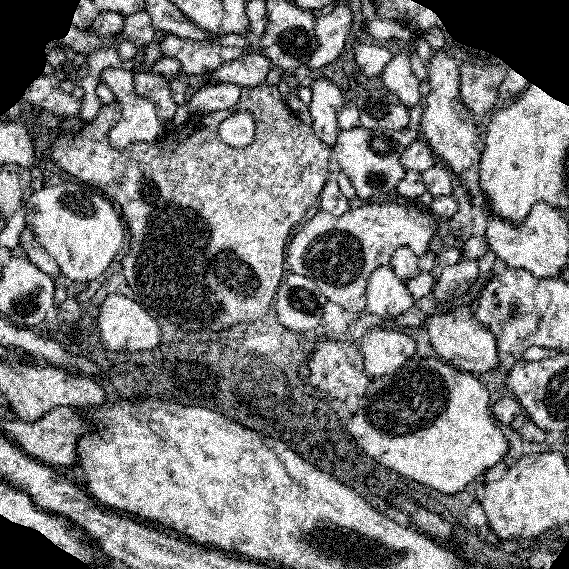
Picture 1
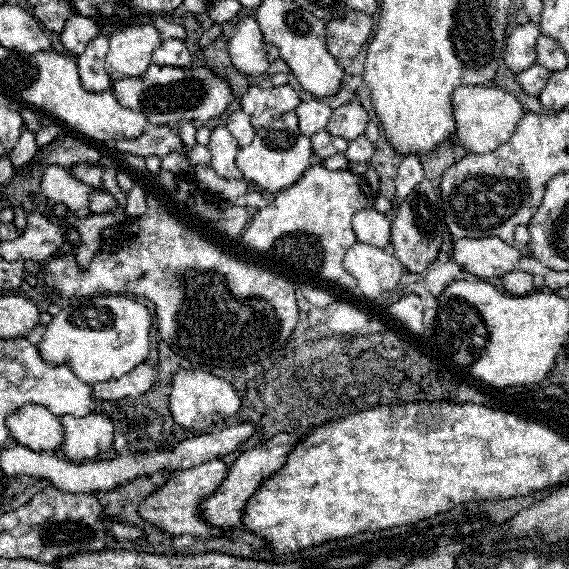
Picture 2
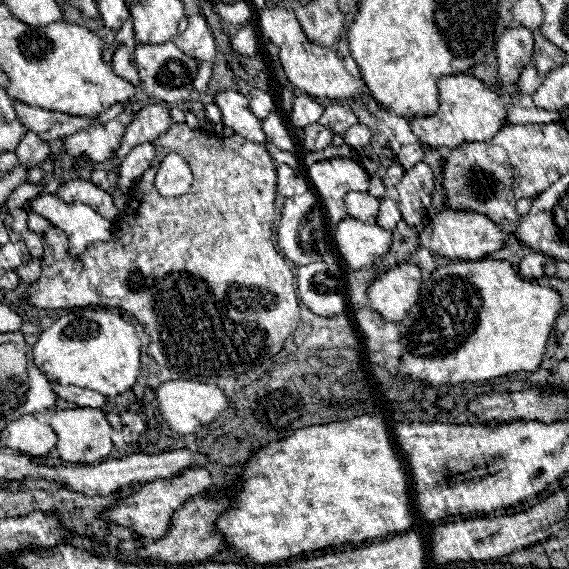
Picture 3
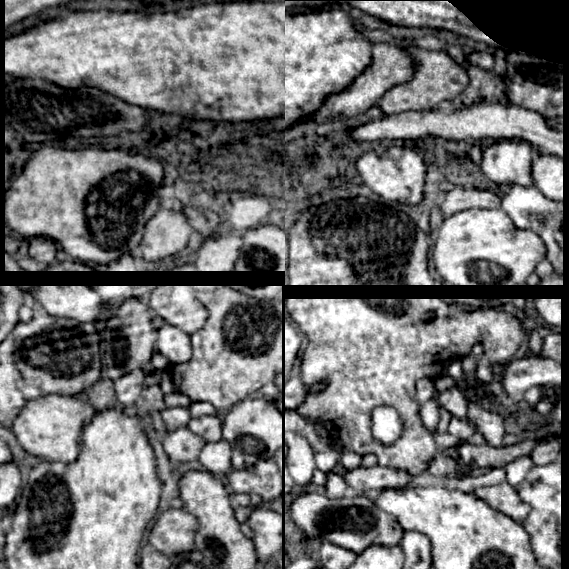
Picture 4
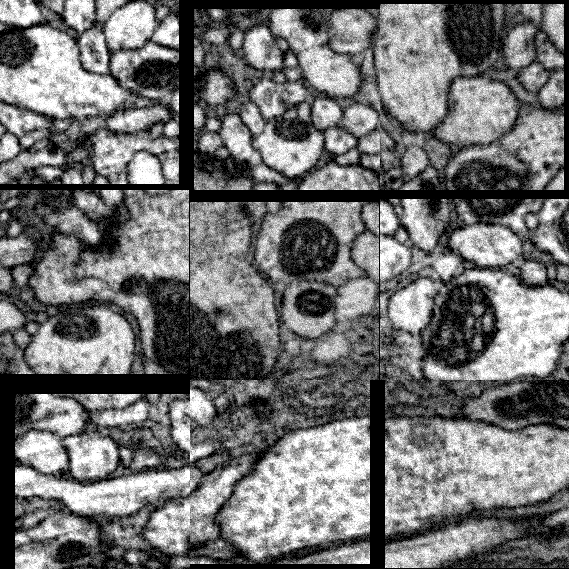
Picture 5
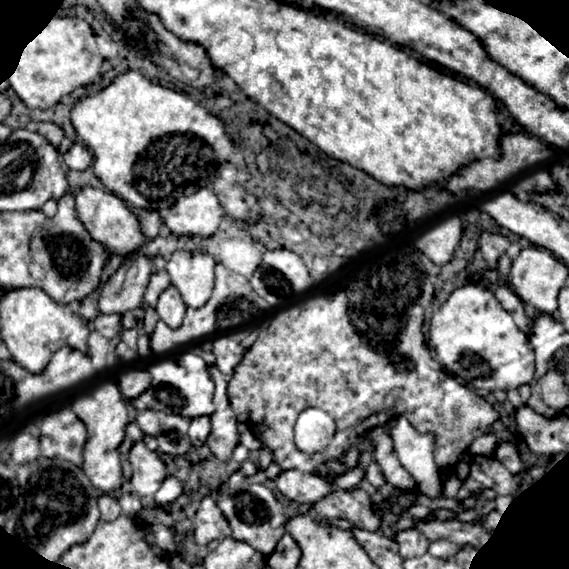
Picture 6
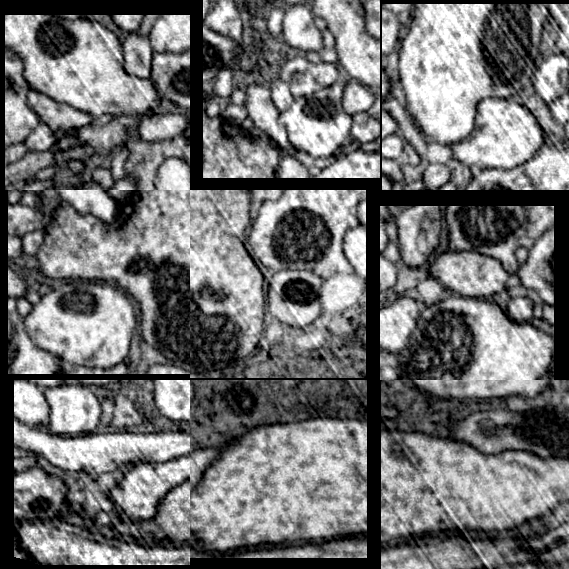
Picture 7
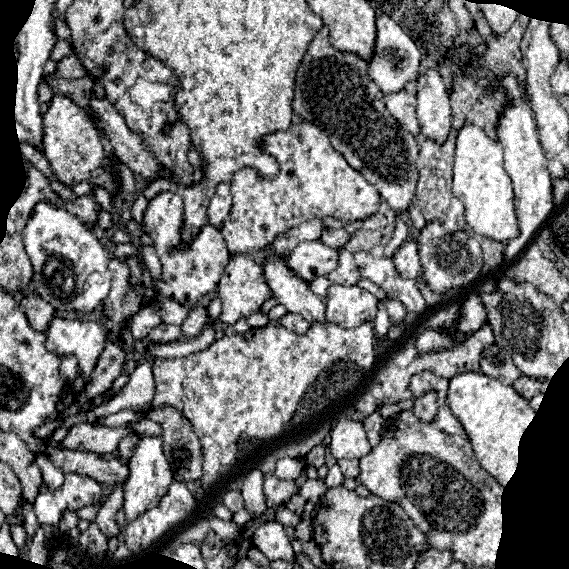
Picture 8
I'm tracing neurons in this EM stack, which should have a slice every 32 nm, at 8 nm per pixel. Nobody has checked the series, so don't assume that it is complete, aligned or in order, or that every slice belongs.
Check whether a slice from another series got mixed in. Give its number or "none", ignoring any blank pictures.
8

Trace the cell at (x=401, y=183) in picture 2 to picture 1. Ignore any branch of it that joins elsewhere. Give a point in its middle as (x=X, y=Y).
(x=475, y=248)

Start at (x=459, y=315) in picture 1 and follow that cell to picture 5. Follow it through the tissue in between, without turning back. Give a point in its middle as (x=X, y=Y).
(x=488, y=246)

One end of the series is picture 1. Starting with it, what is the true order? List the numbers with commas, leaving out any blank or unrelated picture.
1, 3, 6, 7, 5, 4, 2

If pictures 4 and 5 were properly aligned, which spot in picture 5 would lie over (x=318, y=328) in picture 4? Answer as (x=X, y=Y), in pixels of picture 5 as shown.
(x=237, y=275)

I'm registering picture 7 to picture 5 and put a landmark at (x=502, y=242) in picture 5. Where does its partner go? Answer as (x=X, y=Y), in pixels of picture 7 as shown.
(x=491, y=274)

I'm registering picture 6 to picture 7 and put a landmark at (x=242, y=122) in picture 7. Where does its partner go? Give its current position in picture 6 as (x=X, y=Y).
(x=246, y=428)

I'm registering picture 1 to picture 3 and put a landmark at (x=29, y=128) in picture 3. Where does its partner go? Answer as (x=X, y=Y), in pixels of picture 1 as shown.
(x=147, y=9)

